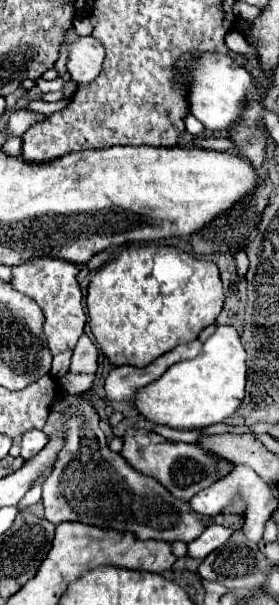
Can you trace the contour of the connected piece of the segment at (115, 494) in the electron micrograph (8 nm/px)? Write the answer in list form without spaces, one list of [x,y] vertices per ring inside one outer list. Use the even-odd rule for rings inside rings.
[[[81,392],[81,394],[67,394],[67,396],[73,396],[73,398],[69,400],[67,408],[65,406],[61,408],[61,410],[69,412],[69,416],[63,422],[63,426],[65,426],[65,444],[63,444],[59,456],[57,456],[53,472],[43,482],[43,506],[45,506],[45,518],[49,522],[53,522],[53,524],[83,522],[83,524],[91,524],[91,526],[97,526],[97,528],[129,532],[129,534],[133,534],[135,538],[141,538],[141,540],[155,538],[155,540],[165,540],[165,542],[173,542],[173,540],[191,542],[197,536],[201,536],[201,532],[211,524],[220,524],[234,528],[234,530],[242,528],[244,524],[243,517],[224,514],[218,514],[214,518],[201,516],[195,510],[191,510],[189,502],[173,498],[155,480],[137,474],[137,470],[133,470],[125,462],[125,458],[121,454],[109,450],[107,438],[99,428],[99,414],[93,408],[93,402],[87,398],[87,394]]]

